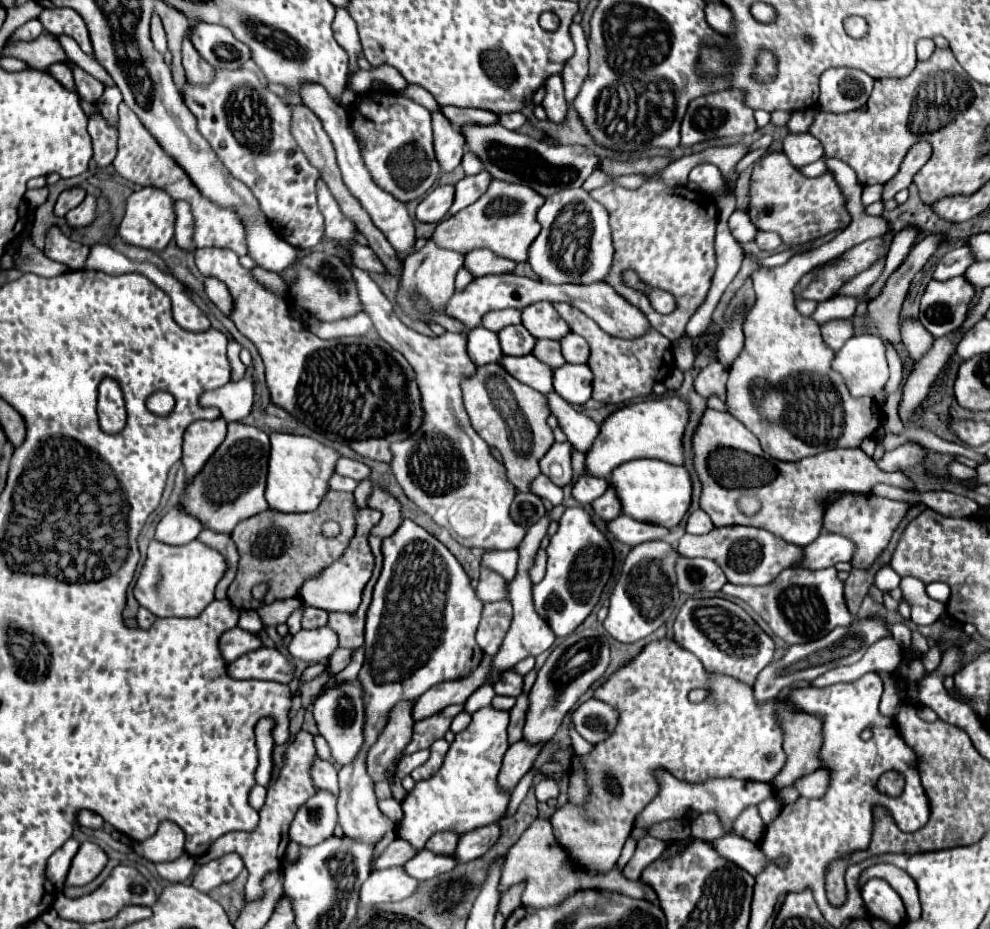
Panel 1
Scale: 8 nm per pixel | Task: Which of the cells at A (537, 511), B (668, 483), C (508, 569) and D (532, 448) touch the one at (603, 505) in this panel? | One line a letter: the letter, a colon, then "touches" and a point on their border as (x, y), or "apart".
A: apart
B: touches (617, 496)
C: apart
D: apart

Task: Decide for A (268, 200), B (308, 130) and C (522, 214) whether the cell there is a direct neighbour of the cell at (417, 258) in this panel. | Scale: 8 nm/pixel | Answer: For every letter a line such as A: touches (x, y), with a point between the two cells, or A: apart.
A: apart
B: touches (402, 270)
C: touches (446, 248)

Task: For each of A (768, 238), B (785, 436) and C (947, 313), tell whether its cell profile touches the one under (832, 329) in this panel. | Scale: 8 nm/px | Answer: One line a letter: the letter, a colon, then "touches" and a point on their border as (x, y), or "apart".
A: apart
B: touches (824, 341)
C: apart

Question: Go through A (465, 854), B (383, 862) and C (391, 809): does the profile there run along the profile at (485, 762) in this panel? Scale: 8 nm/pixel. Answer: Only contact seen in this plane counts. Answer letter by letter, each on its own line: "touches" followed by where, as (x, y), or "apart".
A: touches (479, 828)
B: touches (406, 841)
C: touches (403, 813)

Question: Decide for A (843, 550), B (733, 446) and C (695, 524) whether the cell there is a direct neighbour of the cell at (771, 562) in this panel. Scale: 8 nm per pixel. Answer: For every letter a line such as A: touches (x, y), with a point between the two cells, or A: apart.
A: touches (801, 557)
B: touches (763, 529)
C: touches (700, 534)

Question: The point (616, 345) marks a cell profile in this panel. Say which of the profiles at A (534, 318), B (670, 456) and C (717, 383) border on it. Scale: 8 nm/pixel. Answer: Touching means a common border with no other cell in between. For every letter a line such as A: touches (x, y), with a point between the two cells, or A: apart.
A: touches (562, 317)
B: touches (645, 397)
C: apart

